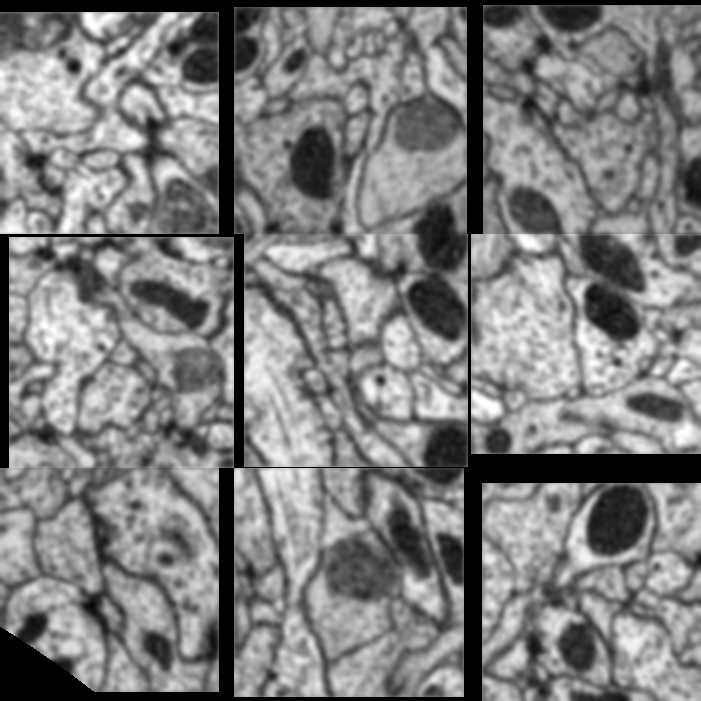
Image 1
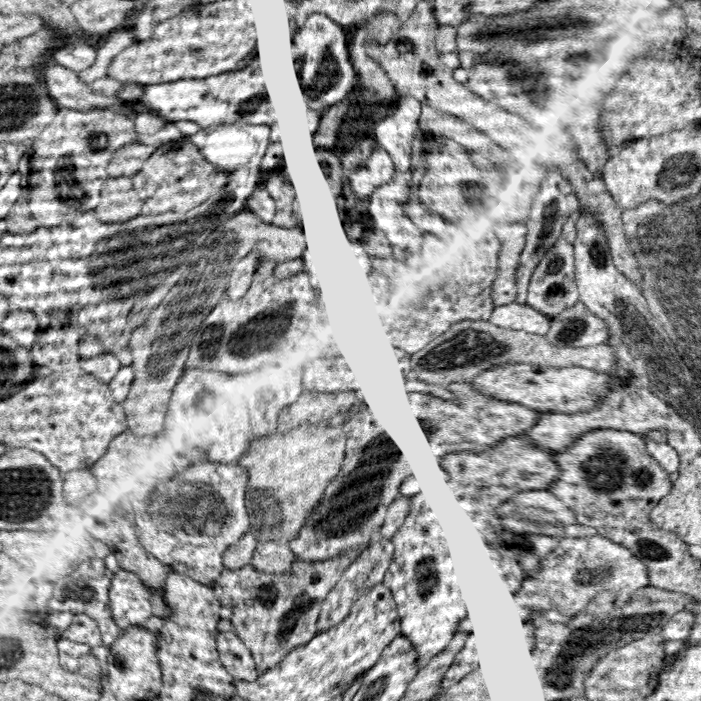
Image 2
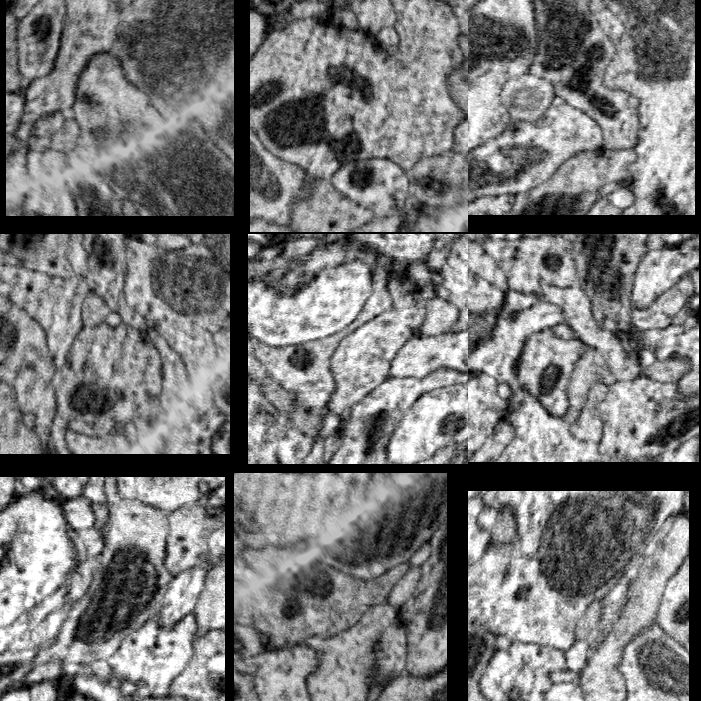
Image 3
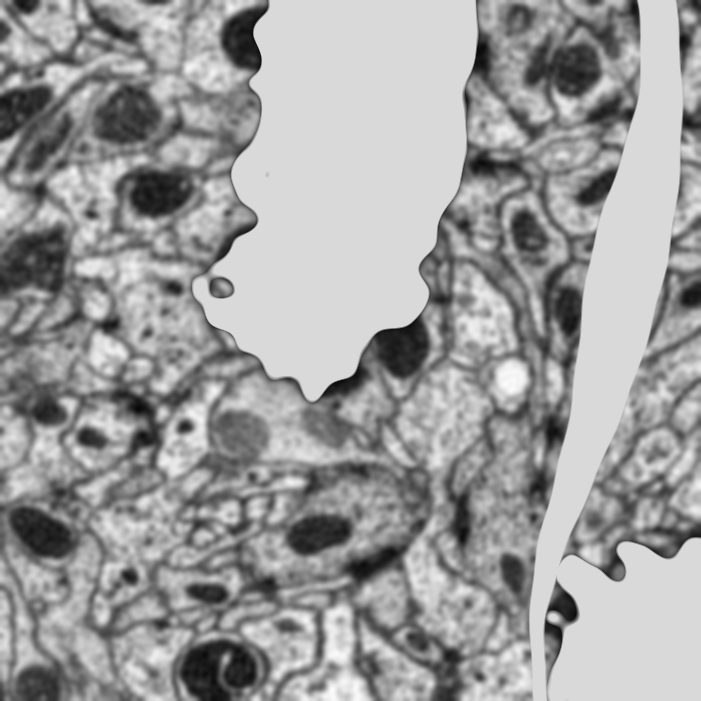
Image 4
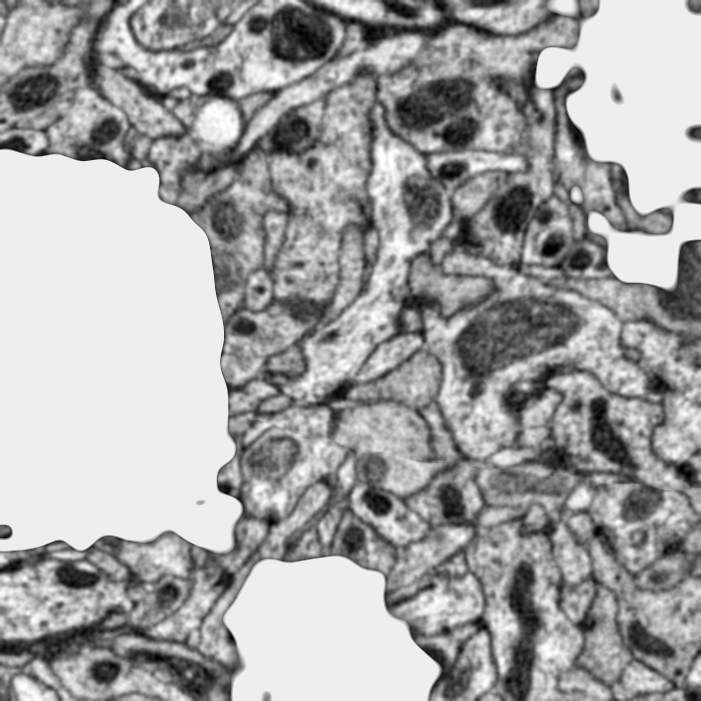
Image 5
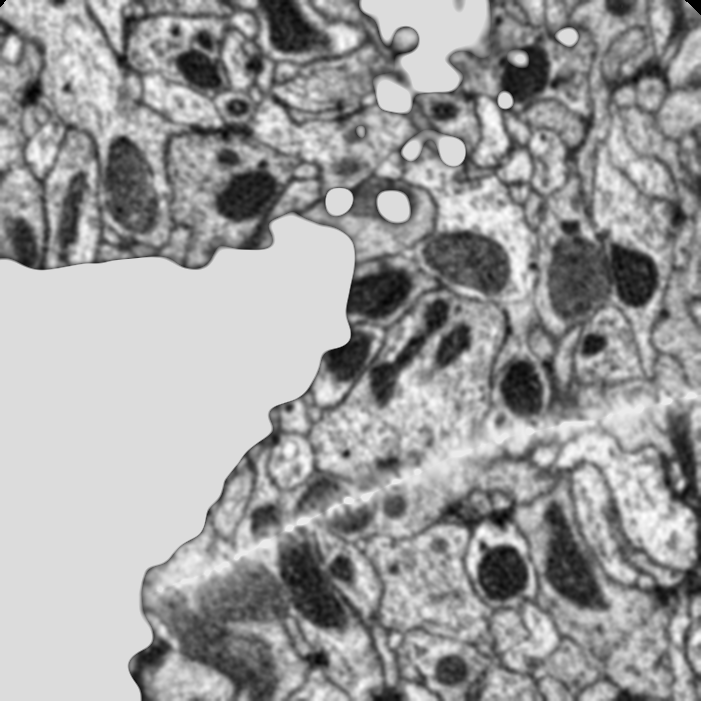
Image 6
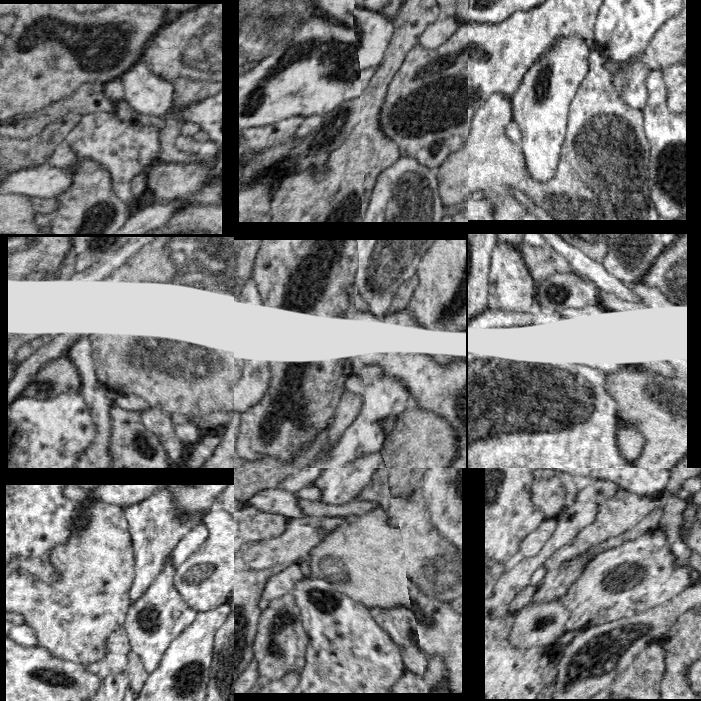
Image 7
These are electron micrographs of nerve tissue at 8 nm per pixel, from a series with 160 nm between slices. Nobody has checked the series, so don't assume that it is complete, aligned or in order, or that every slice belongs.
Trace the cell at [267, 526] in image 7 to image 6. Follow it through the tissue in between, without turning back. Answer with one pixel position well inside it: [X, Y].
[345, 147]

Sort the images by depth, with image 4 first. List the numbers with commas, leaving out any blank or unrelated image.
4, 1, 6, 3, 2, 5, 7

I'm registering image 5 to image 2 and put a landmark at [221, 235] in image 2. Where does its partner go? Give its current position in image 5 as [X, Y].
[217, 212]

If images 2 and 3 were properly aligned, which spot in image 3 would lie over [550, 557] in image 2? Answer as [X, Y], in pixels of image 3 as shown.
[522, 142]

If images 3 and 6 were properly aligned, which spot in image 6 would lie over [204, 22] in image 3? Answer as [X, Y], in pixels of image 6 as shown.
[221, 641]

